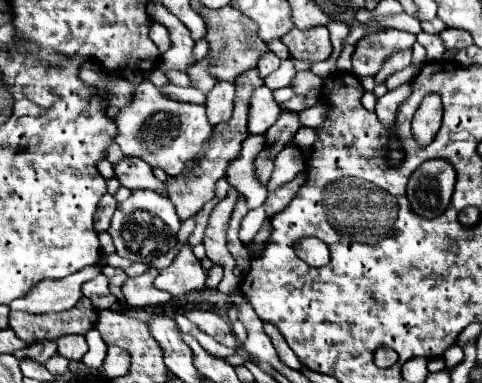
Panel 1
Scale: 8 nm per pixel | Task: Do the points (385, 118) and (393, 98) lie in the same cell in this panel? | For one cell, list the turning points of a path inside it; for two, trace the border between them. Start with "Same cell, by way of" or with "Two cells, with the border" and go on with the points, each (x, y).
Same cell, by way of (381, 111)

